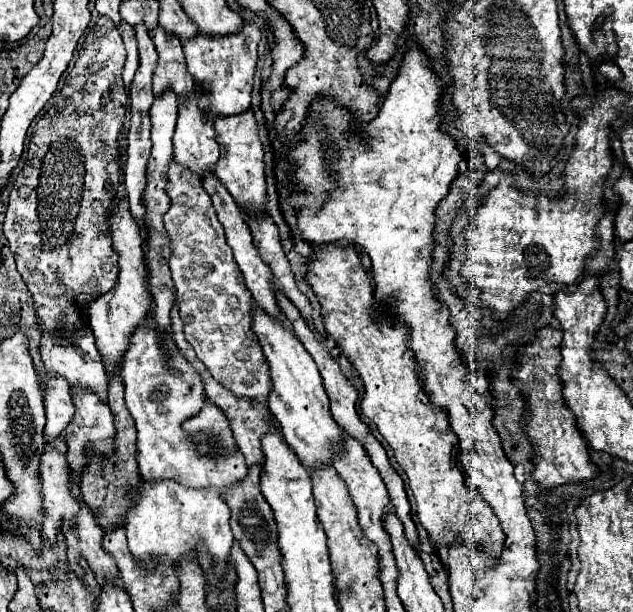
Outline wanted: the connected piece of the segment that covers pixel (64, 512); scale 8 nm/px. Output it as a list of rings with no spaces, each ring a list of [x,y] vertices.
[[[57,437],[53,441],[45,443],[45,451],[41,453],[41,467],[39,467],[39,475],[41,475],[41,491],[43,491],[43,511],[45,511],[45,519],[41,523],[41,533],[45,535],[45,539],[55,545],[57,543],[57,531],[61,529],[63,519],[75,519],[77,511],[79,511],[79,503],[73,499],[71,491],[69,491],[69,465],[65,461],[65,439]]]

